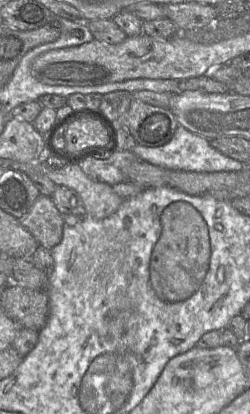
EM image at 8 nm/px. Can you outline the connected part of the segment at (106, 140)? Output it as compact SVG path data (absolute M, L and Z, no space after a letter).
M83 118L66 128L65 141L68 153L76 156L91 148L110 145L112 133L98 120Z

